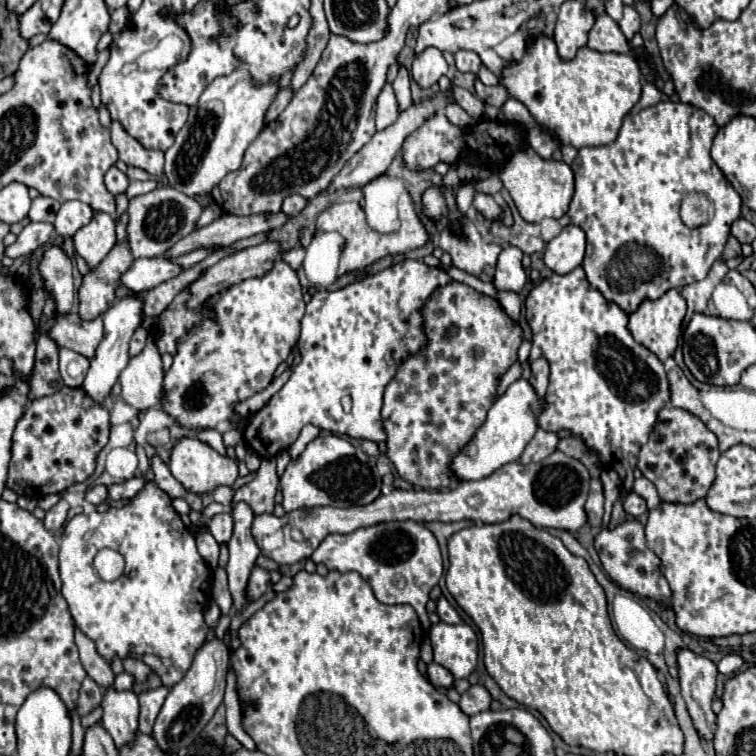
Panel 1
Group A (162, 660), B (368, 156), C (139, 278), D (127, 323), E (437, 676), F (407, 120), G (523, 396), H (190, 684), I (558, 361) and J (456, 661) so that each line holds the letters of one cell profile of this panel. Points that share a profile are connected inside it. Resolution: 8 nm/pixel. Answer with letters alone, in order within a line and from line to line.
A
B F
C
D
E
G
H
I
J

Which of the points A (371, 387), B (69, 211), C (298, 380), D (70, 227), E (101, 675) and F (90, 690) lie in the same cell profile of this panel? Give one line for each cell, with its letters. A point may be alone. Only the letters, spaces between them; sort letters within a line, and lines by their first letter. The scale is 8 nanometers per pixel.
A C
B D
E
F

